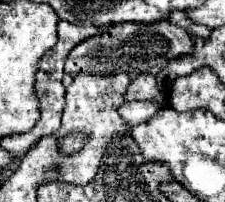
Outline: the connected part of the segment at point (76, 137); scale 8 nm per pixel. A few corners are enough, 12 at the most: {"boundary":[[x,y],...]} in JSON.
{"boundary":[[72,132],[58,140],[64,156],[76,154],[86,142],[84,132]]}

